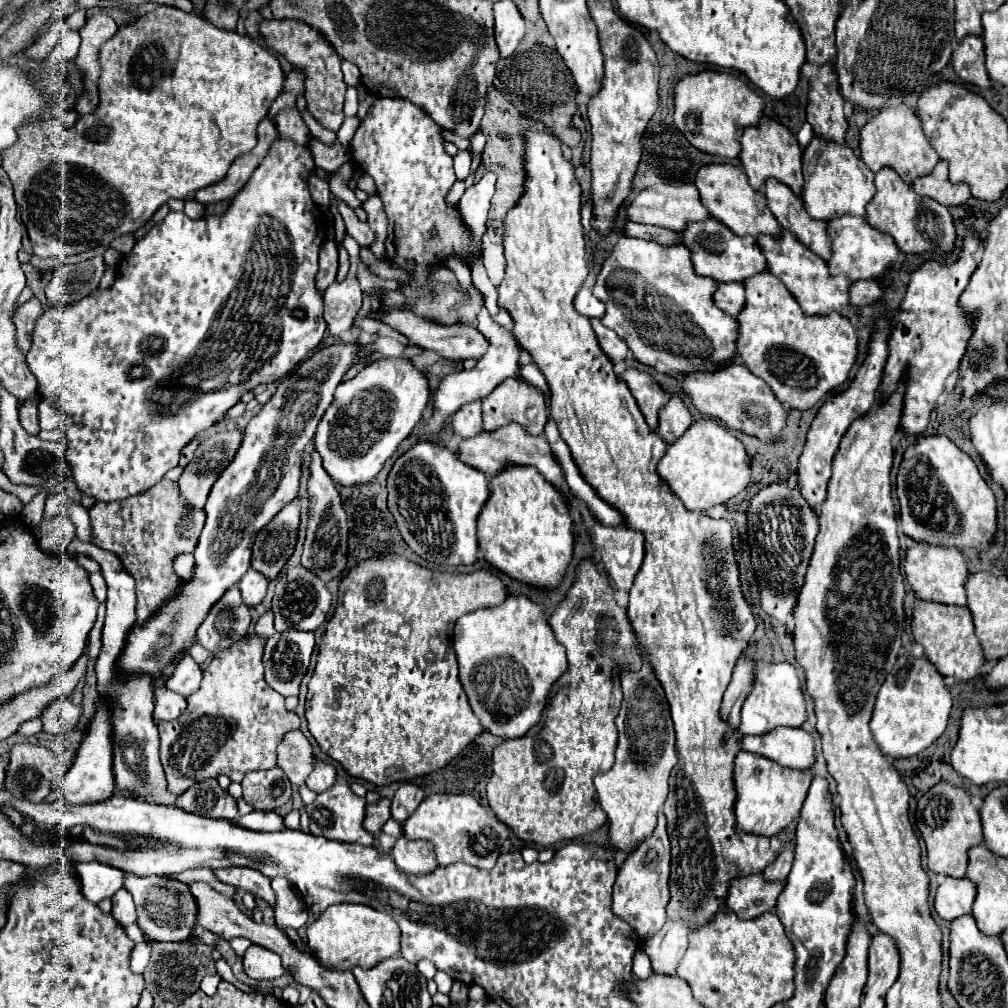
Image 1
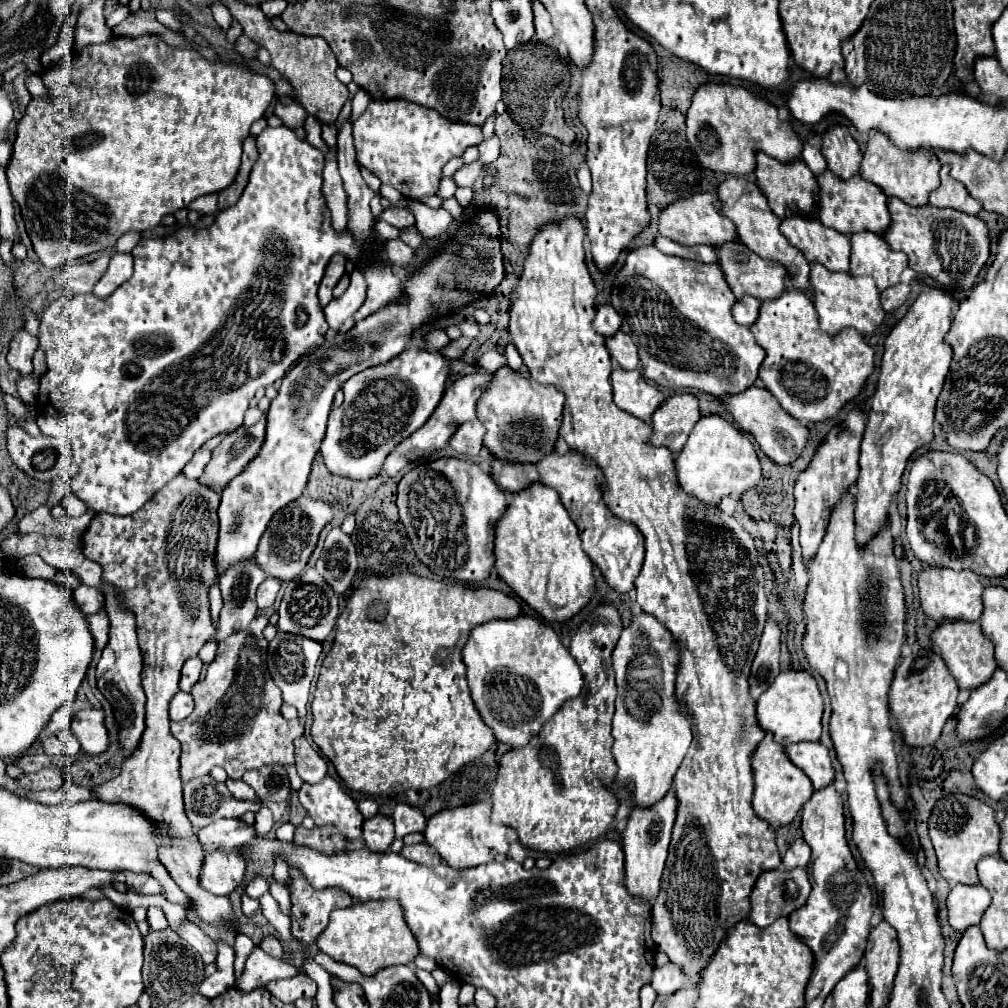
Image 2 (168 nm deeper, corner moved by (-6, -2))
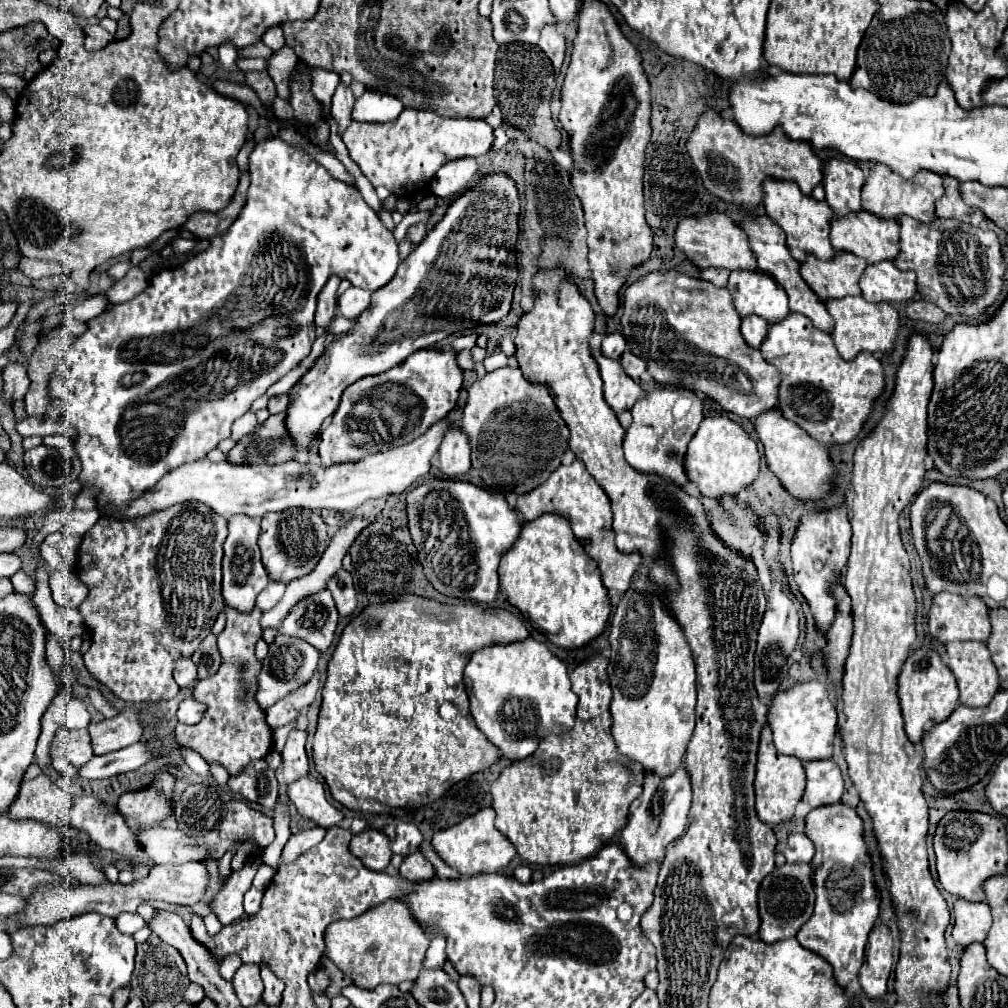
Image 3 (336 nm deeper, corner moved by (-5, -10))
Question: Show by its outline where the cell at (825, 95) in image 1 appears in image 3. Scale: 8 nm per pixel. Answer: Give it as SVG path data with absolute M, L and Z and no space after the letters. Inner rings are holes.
M836 157L824 159L822 185L826 189L826 201L838 217L860 209L864 173L856 163L846 163Z

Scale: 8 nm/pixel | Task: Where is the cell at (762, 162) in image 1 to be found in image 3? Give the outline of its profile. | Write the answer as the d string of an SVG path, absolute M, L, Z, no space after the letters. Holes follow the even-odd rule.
M766 177L764 179L764 209L770 219L774 219L782 231L786 233L786 245L794 259L802 261L806 253L814 253L818 259L834 257L834 247L830 247L830 221L834 219L834 211L826 201L816 201L810 195L802 195L794 181L780 181Z

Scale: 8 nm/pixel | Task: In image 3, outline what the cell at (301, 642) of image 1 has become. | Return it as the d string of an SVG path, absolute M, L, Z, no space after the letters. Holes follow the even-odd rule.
M278 633L274 643L270 645L268 657L262 661L260 687L258 687L258 695L256 695L258 697L256 701L260 703L260 707L270 707L278 699L286 697L290 691L296 691L296 687L304 687L316 673L318 657L320 657L320 651L310 647L310 643L304 643L302 639Z

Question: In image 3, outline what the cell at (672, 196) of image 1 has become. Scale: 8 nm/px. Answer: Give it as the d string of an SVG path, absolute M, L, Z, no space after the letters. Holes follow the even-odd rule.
M710 211L710 213L696 213L680 219L674 233L674 243L696 267L718 267L728 271L758 269L754 251L748 247L744 231L736 223L732 223L732 219L726 213Z

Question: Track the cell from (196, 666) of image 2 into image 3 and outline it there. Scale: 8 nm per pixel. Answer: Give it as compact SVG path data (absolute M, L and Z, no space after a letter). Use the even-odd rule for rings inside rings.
M180 659L178 663L176 663L176 667L174 667L174 679L176 679L176 683L182 687L182 689L186 689L186 687L192 687L194 683L196 683L196 667L194 667L194 663L190 661L190 659Z

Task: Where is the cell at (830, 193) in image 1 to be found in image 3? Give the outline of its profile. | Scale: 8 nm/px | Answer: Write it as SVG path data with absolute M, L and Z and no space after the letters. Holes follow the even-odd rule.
M860 209L860 213L850 213L844 217L834 217L830 225L830 241L836 251L850 251L868 263L880 263L884 259L894 259L898 255L898 223L894 219L882 219L870 211Z

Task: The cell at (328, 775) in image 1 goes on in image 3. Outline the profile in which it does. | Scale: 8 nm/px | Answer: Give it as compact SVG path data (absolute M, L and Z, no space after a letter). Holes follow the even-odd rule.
M296 729L288 735L286 745L284 745L284 753L282 753L282 767L276 771L278 783L280 785L290 785L294 783L294 779L302 779L302 775L310 773L310 763L306 757L306 733Z

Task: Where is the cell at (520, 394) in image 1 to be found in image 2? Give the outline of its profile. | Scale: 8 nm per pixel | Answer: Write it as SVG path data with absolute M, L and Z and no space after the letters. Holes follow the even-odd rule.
M507 365L497 369L477 401L477 419L487 429L483 447L491 453L491 457L507 463L539 463L555 451L563 419L563 401L565 395L555 387L539 385Z

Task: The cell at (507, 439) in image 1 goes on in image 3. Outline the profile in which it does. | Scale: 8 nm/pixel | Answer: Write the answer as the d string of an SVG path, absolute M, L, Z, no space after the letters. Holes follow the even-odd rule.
M576 459L570 465L560 465L542 487L536 487L534 491L526 495L518 495L518 505L516 511L522 515L524 521L532 521L542 513L556 513L572 523L572 529L580 543L584 545L586 553L596 561L600 573L602 573L602 583L606 589L614 589L618 593L626 593L632 581L632 575L638 571L642 565L640 557L626 555L618 551L614 545L614 533L612 533L612 507L606 491L594 481L594 477L586 471L584 463Z

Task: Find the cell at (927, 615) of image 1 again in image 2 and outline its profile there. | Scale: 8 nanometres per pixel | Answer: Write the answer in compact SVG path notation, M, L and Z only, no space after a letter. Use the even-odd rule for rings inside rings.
M941 623L933 633L933 645L939 649L943 661L949 671L955 675L959 689L975 689L991 679L997 669L997 661L993 657L993 643L983 635L979 623Z

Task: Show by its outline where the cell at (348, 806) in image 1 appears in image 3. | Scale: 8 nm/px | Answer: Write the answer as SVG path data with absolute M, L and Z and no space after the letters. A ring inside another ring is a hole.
M302 777L290 783L288 797L302 817L312 819L324 829L336 827L344 819L344 813L326 799L324 785L314 777Z

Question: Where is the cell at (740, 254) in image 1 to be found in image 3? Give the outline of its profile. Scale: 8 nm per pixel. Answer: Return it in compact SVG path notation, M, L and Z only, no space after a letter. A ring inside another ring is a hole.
M732 271L726 289L740 317L758 315L768 323L776 323L790 313L786 291L764 271L754 271L754 275L750 271Z

